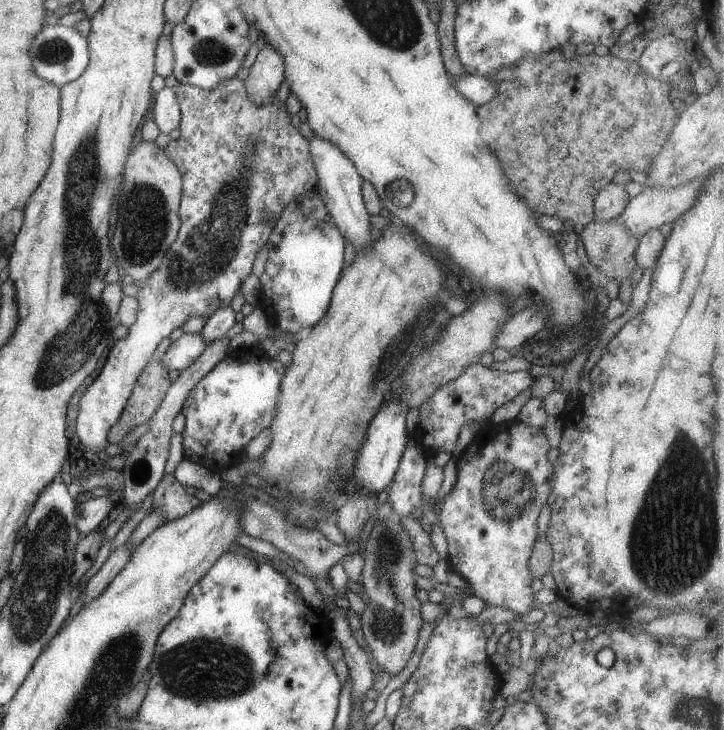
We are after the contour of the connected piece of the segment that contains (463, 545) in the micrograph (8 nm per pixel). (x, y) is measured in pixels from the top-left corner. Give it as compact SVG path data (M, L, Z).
M517 420L510 421L509 423L501 423L499 425L492 425L486 430L477 432L471 444L468 444L461 454L456 457L457 474L456 483L452 490L439 501L438 513L440 515L440 524L446 539L448 540L448 562L455 572L458 572L468 583L468 587L474 590L474 595L482 599L485 603L491 606L498 606L511 610L518 618L524 618L526 614L534 610L534 591L532 590L532 572L530 572L529 561L532 555L532 548L536 542L537 535L539 534L537 528L537 519L540 510L547 503L548 494L552 490L552 480L554 480L553 464L548 460L548 452L551 450L550 442L546 438L545 433L541 428L527 426L518 422Z

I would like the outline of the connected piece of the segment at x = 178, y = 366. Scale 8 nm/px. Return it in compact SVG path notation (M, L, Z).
M200 332L196 334L183 333L176 341L172 341L164 354L157 354L156 359L169 370L182 371L188 368L208 346L210 342L202 338Z

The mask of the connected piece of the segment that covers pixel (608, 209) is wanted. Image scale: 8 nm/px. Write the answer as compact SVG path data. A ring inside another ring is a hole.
M608 182L595 199L595 220L612 220L620 217L628 205L630 195L626 186Z

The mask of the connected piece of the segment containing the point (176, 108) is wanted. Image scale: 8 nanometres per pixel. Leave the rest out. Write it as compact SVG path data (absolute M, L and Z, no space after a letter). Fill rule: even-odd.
M162 88L156 94L152 114L160 133L169 135L173 130L179 128L181 110L173 88Z

